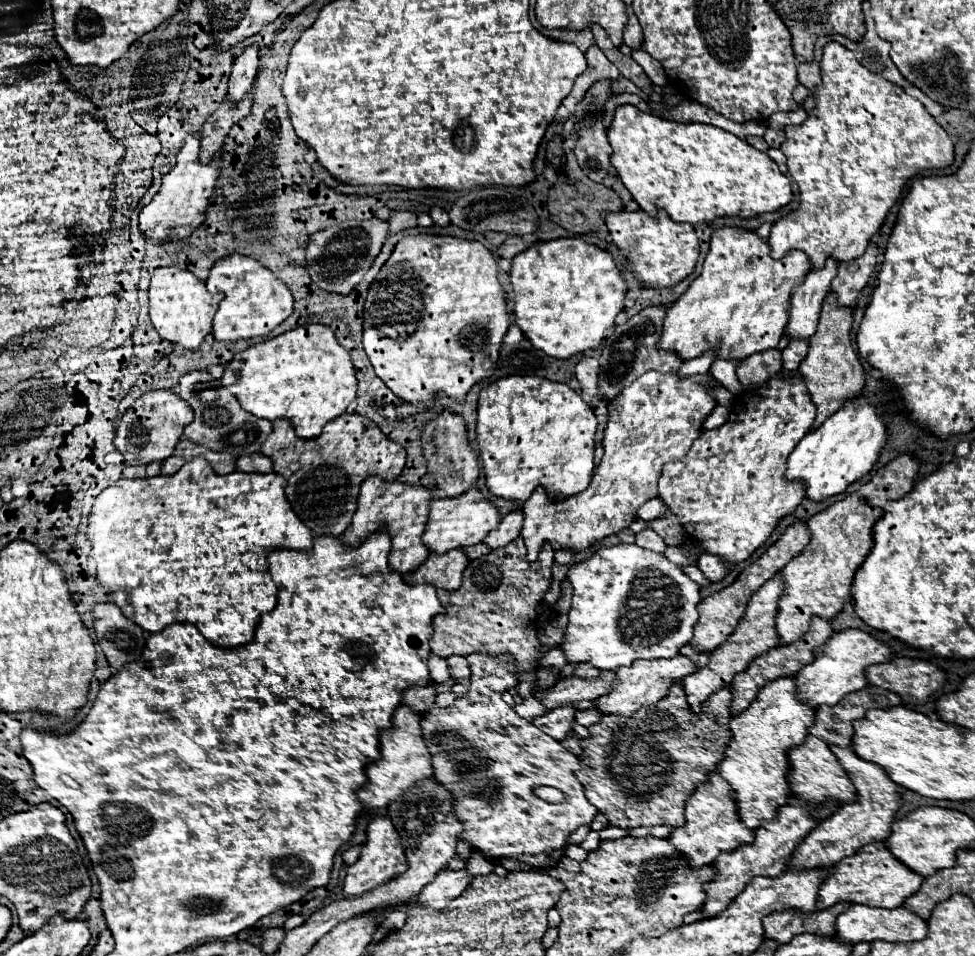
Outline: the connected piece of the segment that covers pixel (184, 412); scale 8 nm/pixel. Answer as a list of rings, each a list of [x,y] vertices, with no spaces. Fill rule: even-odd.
[[[153,390],[143,394],[131,410],[121,418],[115,432],[115,448],[125,456],[129,466],[147,466],[151,462],[161,462],[169,458],[179,442],[183,428],[193,420],[191,408],[173,390]]]

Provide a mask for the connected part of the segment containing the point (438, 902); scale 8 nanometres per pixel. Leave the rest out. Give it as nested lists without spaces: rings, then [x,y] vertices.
[[[441,870],[431,884],[419,892],[419,904],[411,904],[409,908],[415,906],[429,906],[429,908],[445,908],[449,900],[457,898],[463,890],[469,888],[473,876],[467,874],[465,870]]]

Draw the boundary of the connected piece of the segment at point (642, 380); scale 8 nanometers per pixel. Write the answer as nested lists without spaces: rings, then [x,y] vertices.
[[[647,372],[639,376],[629,388],[623,390],[615,402],[607,402],[609,408],[609,424],[605,428],[605,440],[603,440],[603,460],[599,468],[595,470],[595,476],[587,490],[581,494],[575,494],[567,500],[549,500],[547,492],[543,488],[535,490],[531,498],[523,504],[523,528],[521,538],[527,546],[527,562],[535,562],[543,544],[549,542],[553,550],[573,550],[581,552],[587,550],[597,540],[603,540],[605,536],[617,534],[619,530],[627,528],[637,518],[637,508],[645,504],[647,500],[655,498],[657,494],[657,480],[661,474],[661,468],[665,462],[671,462],[675,458],[683,458],[687,450],[691,448],[693,440],[699,438],[701,424],[707,418],[707,414],[715,408],[715,400],[709,394],[707,386],[701,386],[703,382],[713,380],[711,374],[705,376],[691,376],[691,378],[677,378],[677,374],[665,374],[665,376],[653,376],[653,372]]]

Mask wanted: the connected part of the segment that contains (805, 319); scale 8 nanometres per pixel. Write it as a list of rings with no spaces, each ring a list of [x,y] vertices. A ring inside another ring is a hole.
[[[829,258],[823,270],[811,270],[805,282],[795,286],[789,308],[789,324],[783,330],[785,336],[789,336],[791,340],[809,340],[815,334],[821,304],[835,274],[837,262]]]

